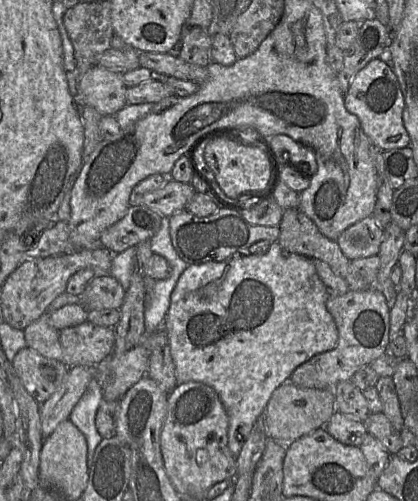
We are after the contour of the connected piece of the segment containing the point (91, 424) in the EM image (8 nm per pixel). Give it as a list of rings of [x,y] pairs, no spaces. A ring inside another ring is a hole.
[[[95,376],[90,381],[87,389],[74,406],[68,418],[86,438],[88,469],[92,466],[97,446],[104,439],[95,426],[96,413],[104,405],[102,388]]]

